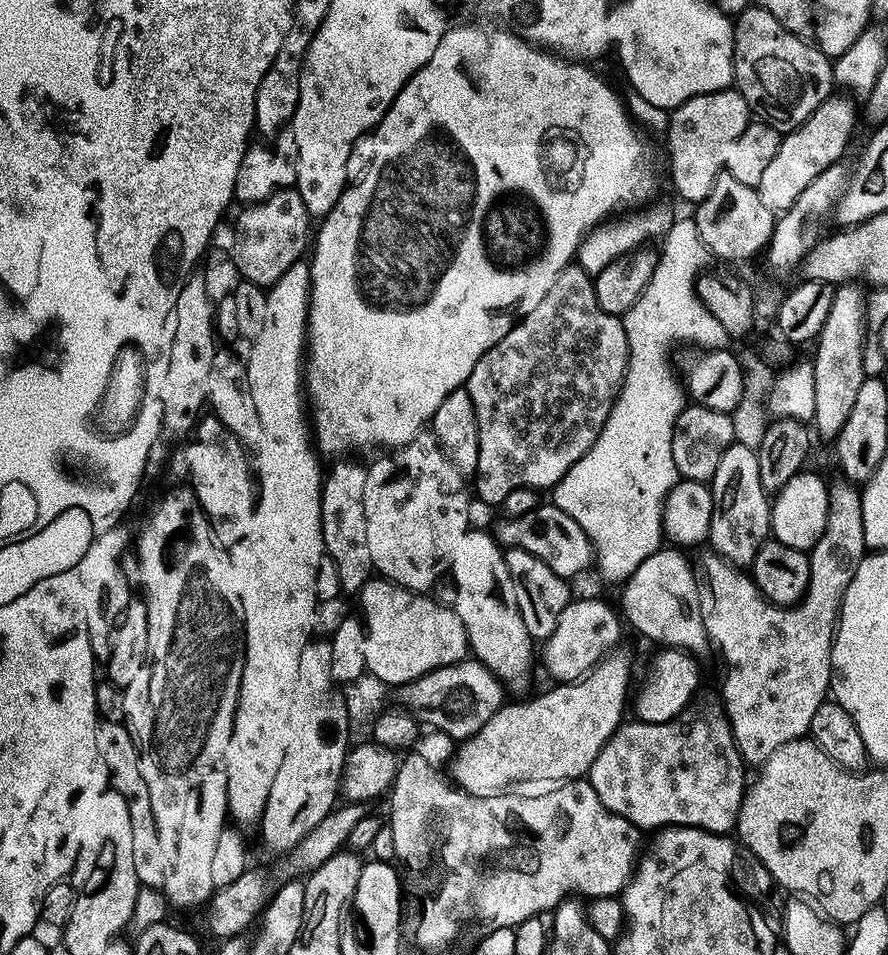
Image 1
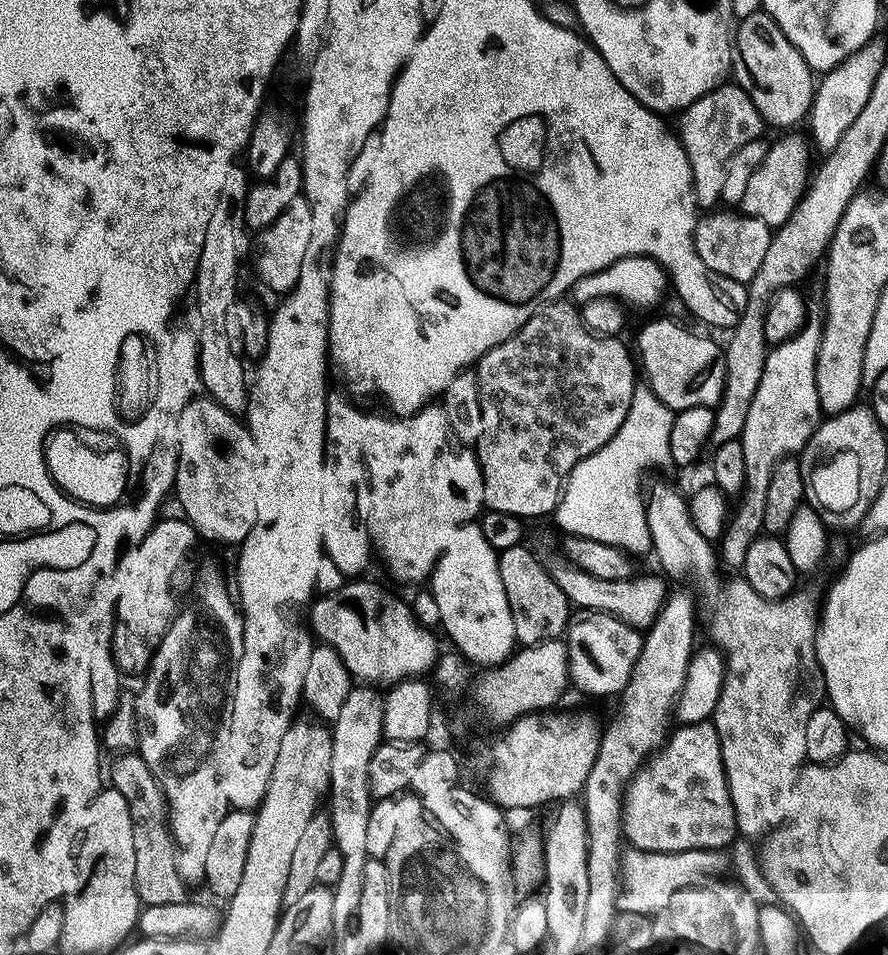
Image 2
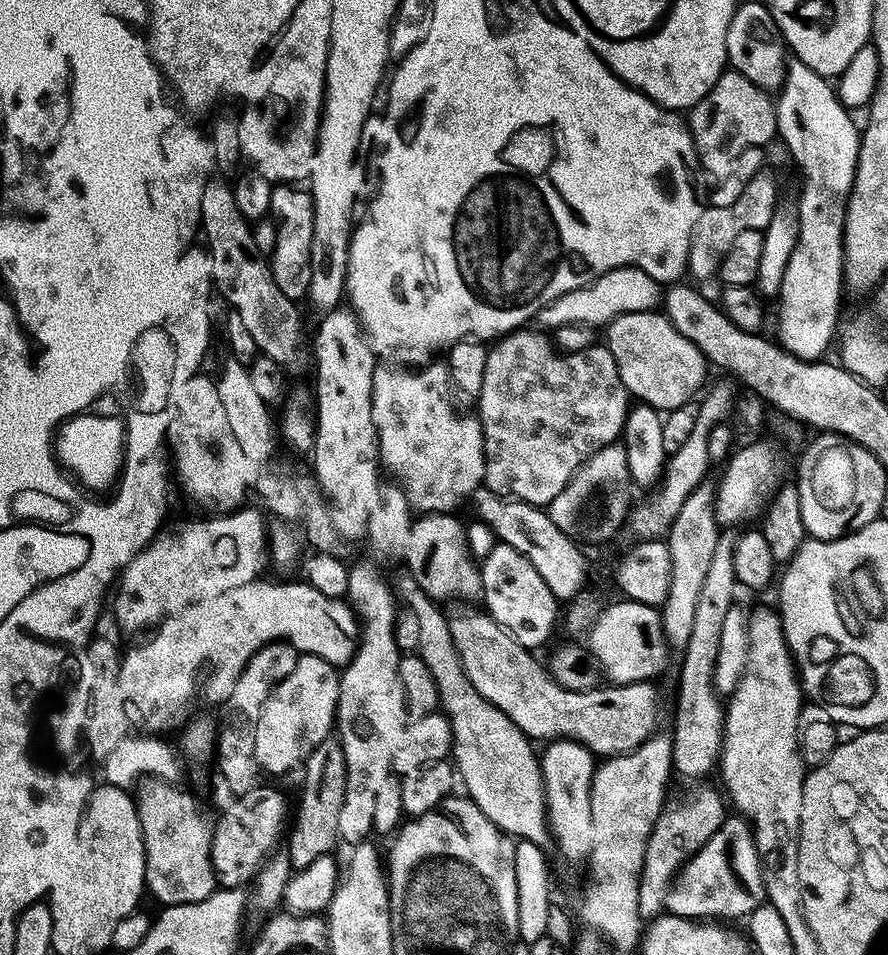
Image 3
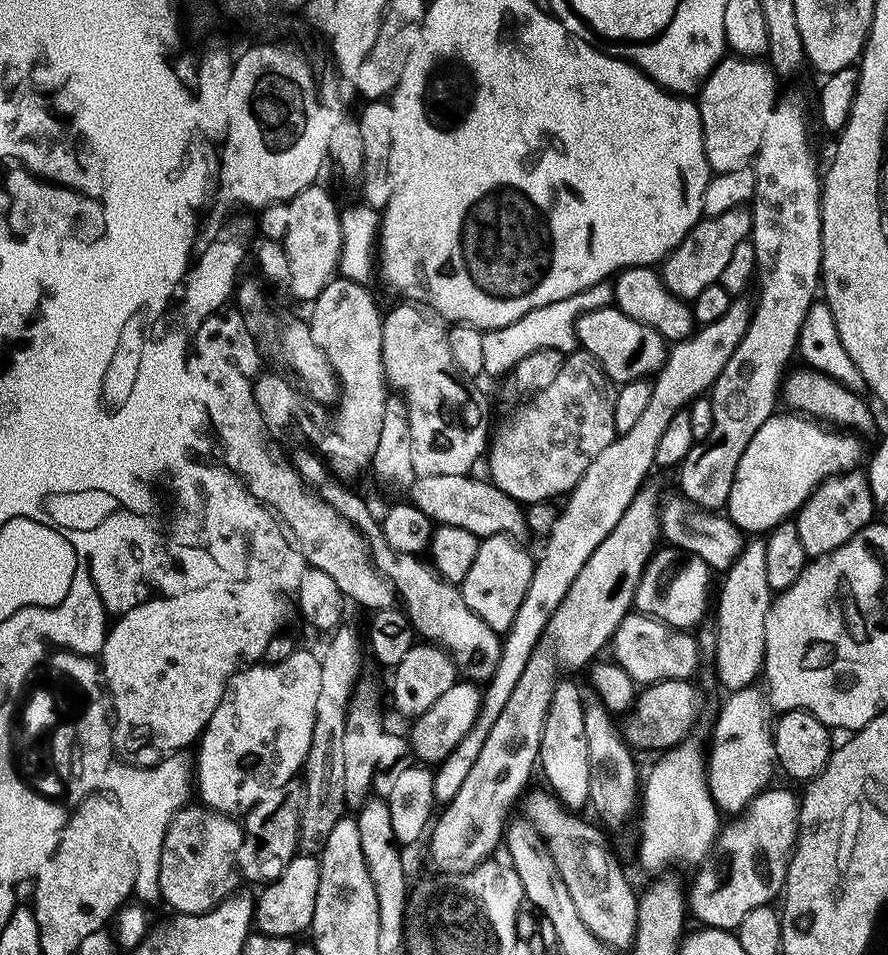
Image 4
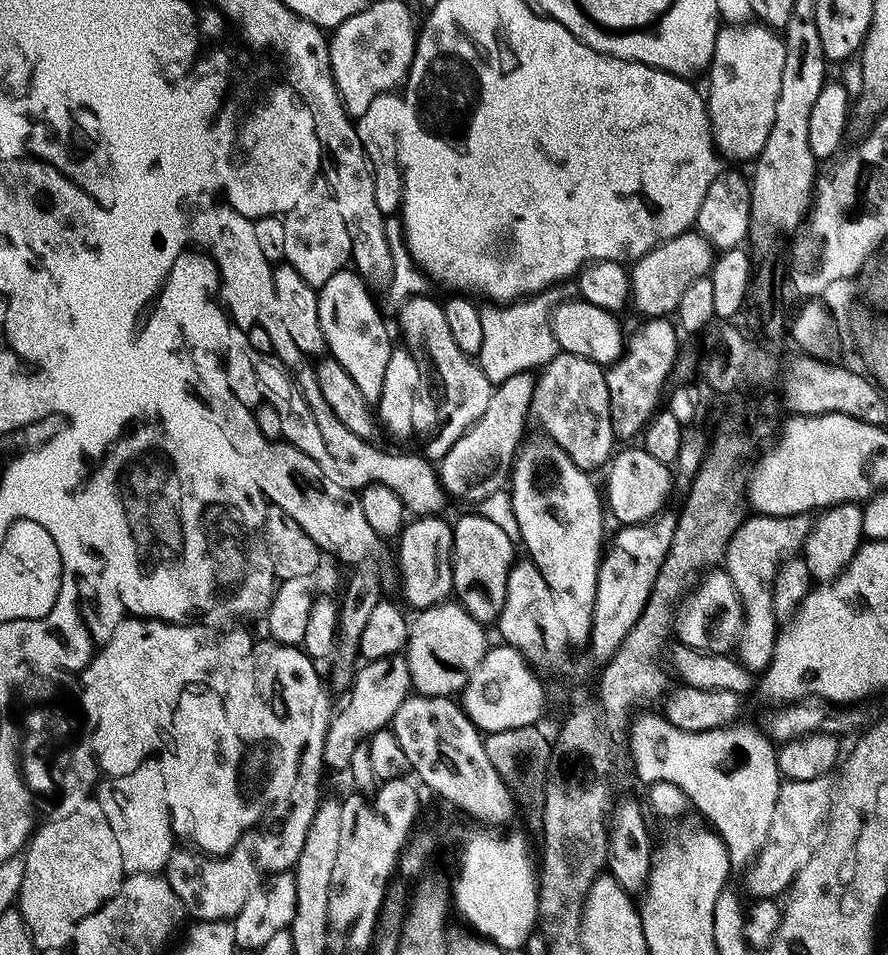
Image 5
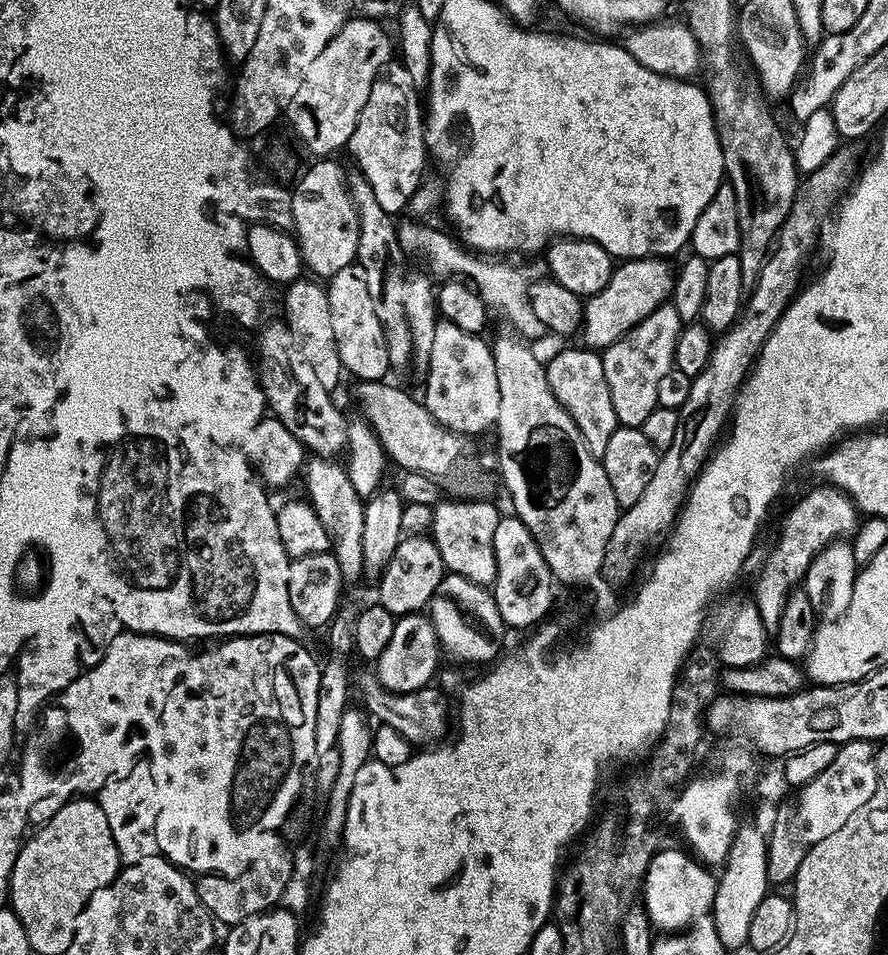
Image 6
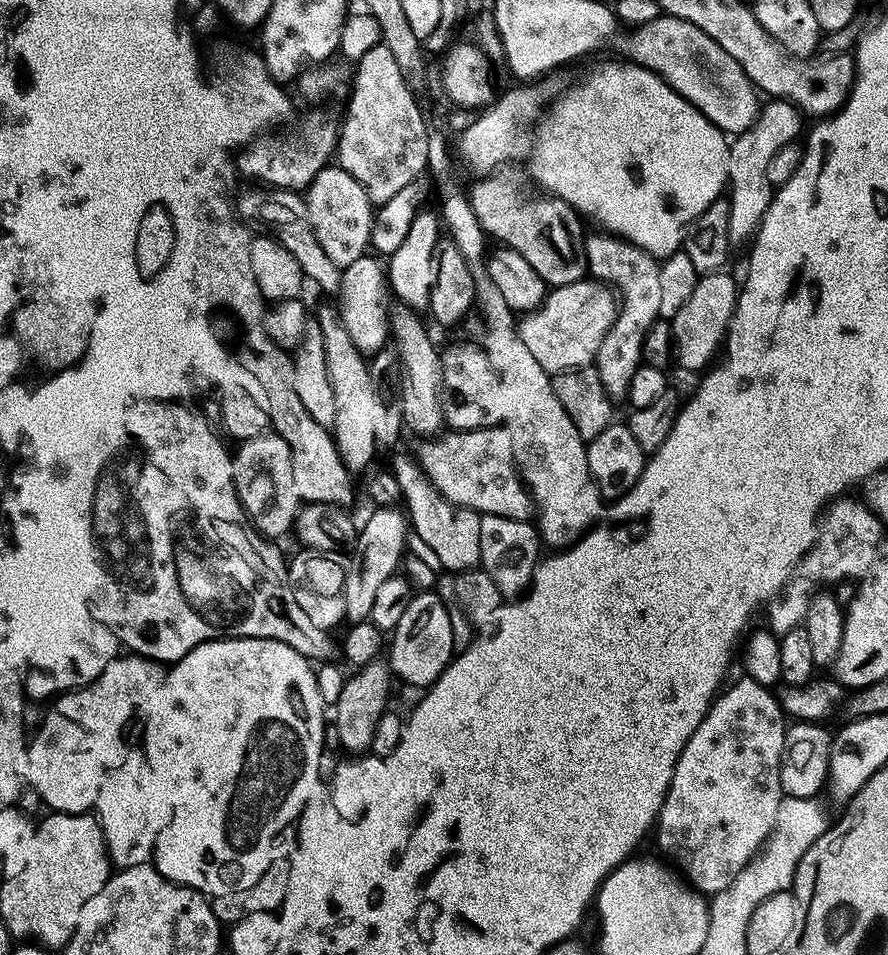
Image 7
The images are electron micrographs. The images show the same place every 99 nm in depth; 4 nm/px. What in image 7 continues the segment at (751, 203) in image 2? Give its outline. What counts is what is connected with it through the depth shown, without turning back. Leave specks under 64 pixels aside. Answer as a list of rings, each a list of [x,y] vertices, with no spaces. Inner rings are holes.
[[[585,278],[552,288],[540,308],[525,313],[519,319],[517,330],[538,364],[549,374],[571,372],[589,367],[595,361],[618,312],[619,301],[615,291],[601,281]]]

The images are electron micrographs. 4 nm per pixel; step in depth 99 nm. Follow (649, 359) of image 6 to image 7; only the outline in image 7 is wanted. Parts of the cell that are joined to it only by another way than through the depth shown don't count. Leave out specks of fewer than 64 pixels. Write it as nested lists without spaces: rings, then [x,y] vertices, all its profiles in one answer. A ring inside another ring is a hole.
[[[603,230],[597,233],[597,236],[589,235],[584,241],[588,270],[597,281],[618,289],[619,312],[597,352],[594,367],[606,394],[612,397],[613,401],[620,402],[620,399],[624,400],[629,395],[631,380],[641,368],[644,360],[644,340],[648,331],[661,319],[661,261],[628,240],[621,240],[620,237]]]

